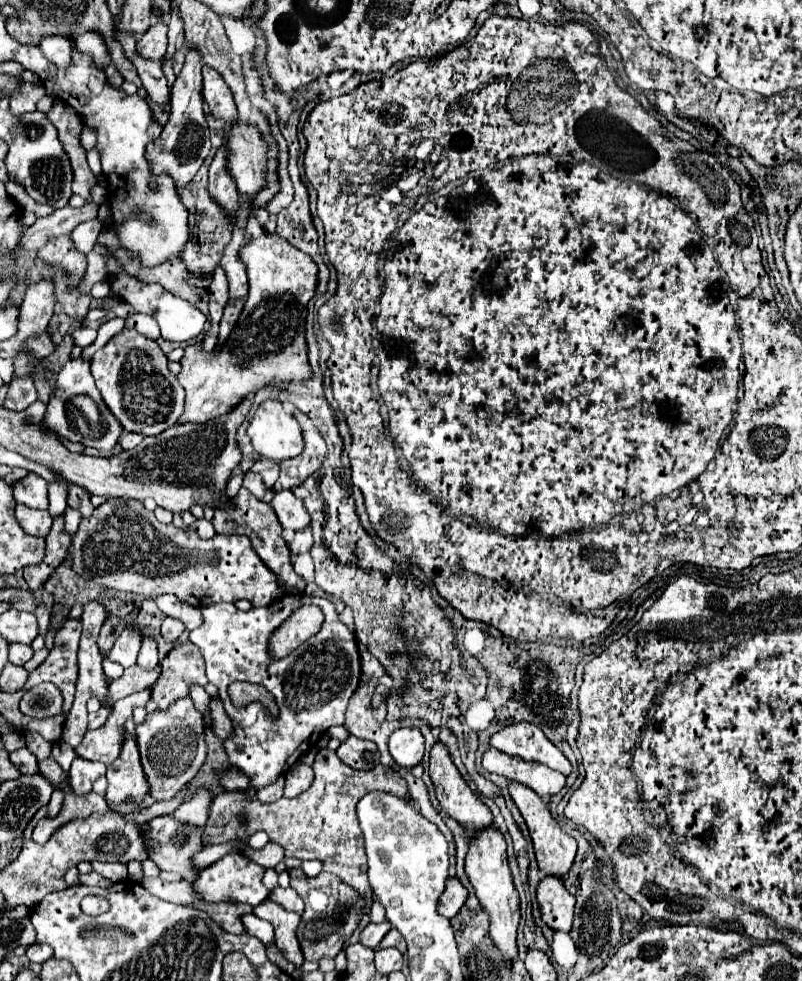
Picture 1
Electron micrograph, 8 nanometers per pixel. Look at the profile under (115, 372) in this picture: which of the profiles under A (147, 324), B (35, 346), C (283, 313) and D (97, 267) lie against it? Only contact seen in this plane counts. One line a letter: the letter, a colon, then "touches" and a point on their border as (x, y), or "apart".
A: touches (141, 333)
B: apart
C: touches (183, 396)
D: apart

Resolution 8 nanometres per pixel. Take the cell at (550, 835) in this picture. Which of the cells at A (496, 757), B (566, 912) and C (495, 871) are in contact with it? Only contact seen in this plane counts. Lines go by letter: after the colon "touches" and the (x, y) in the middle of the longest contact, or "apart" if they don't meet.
A: touches (526, 786)
B: touches (553, 875)
C: apart

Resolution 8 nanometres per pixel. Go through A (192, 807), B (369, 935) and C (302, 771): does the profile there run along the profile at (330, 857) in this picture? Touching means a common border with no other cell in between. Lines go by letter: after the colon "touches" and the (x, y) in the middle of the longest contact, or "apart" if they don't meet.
A: touches (208, 813)
B: touches (377, 923)
C: touches (303, 790)

